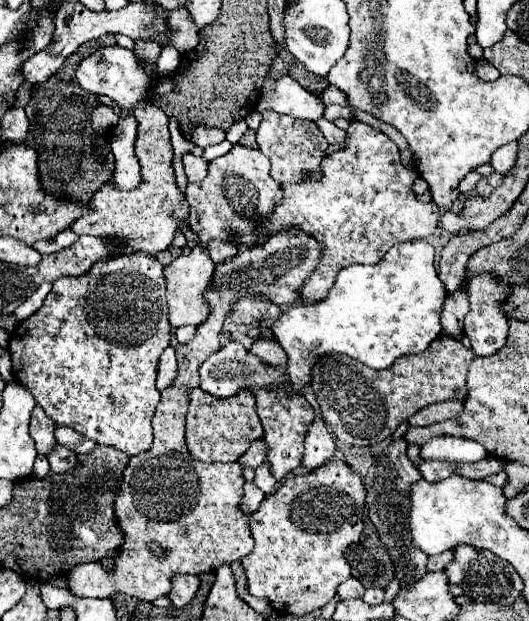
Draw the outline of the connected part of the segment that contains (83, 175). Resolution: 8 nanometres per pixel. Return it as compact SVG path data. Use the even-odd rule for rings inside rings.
M102 35L98 39L80 45L80 47L90 47L90 51L78 49L64 61L64 65L46 83L34 85L30 95L32 99L26 105L28 119L36 123L34 149L38 153L38 175L40 175L42 189L54 197L66 197L80 205L86 205L94 195L94 191L98 191L114 173L114 155L110 147L114 129L110 129L108 133L100 133L100 137L92 129L90 125L92 111L100 105L100 99L90 91L82 89L74 73L80 61L94 53L94 47L102 49L110 45L116 45L114 35ZM98 143L102 145L102 151L106 151L100 153L100 157L98 157Z

